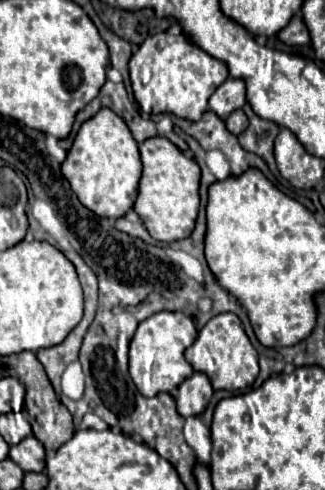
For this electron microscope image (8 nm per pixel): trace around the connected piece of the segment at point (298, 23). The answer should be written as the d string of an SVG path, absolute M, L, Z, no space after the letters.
M295 16L281 32L279 32L279 40L291 46L299 46L299 44L309 44L309 30L303 22L301 16Z

